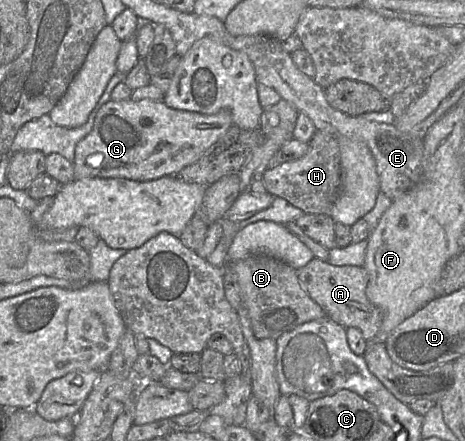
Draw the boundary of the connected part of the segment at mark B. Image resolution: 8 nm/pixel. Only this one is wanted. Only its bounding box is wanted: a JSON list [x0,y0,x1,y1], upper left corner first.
[228,254,327,340]

